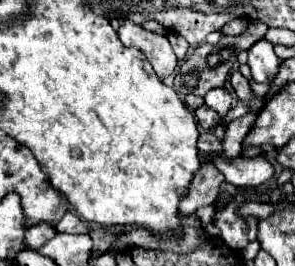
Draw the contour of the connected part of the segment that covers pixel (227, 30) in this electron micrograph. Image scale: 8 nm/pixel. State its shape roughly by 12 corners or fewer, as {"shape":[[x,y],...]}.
{"shape":[[234,19],[221,30],[225,35],[239,35],[247,29],[246,19]]}

